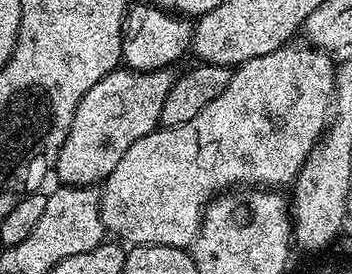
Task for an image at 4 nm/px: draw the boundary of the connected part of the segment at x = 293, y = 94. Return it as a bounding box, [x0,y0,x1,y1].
[99,43,336,249]

